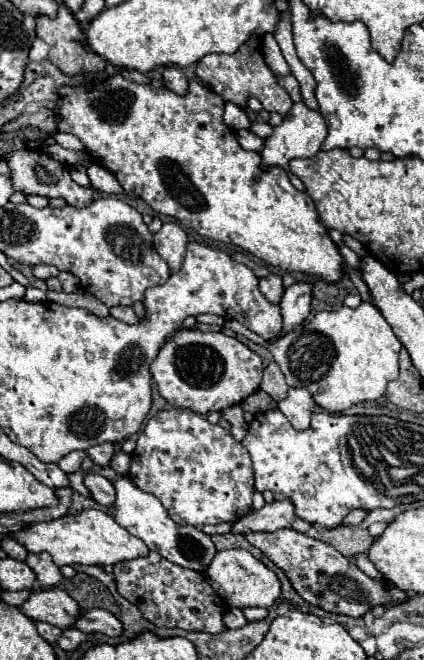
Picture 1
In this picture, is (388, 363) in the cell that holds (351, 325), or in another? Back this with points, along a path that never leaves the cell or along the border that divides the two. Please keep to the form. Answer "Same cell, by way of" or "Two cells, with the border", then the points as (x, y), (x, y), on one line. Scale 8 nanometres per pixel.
Same cell, by way of (376, 357)

